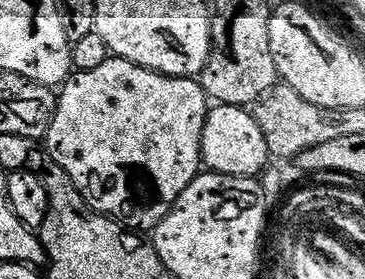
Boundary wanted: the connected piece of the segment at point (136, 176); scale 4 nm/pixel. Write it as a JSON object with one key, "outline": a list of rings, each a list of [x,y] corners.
{"outline":[[[109,55],[99,66],[87,73],[86,80],[92,87],[92,121],[87,124],[80,115],[84,108],[76,101],[81,77],[69,75],[59,85],[56,108],[49,126],[42,137],[42,148],[47,159],[61,168],[60,172],[74,182],[89,208],[113,218],[123,217],[123,212],[132,204],[132,184],[145,180],[152,189],[148,196],[153,200],[153,217],[164,215],[166,209],[176,201],[178,194],[190,186],[190,182],[201,171],[200,143],[202,130],[208,117],[210,101],[203,86],[190,76],[167,76],[149,68],[138,66],[120,56]]]}

